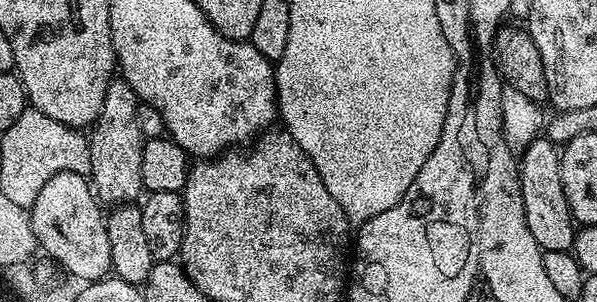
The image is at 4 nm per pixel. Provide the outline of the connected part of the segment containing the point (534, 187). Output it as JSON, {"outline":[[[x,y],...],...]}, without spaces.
{"outline":[[[549,138],[534,140],[520,154],[518,177],[524,198],[524,218],[528,218],[528,230],[532,230],[532,238],[536,238],[543,252],[571,251],[576,235],[576,221],[570,213],[568,198],[564,198],[559,145],[554,144]]]}

